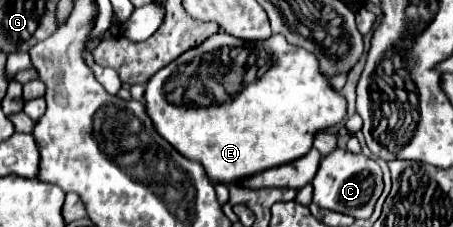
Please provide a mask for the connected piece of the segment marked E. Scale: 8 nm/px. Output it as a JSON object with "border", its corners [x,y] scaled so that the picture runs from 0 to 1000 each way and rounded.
{"border":[[[483,137],[329,348],[320,374],[320,480],[342,577],[404,692],[444,718],[466,806],[510,815],[669,692],[687,656],[700,577],[713,577],[762,515],[766,454],[704,322],[700,251],[642,198],[625,154],[598,154],[594,181],[532,181]]]}

